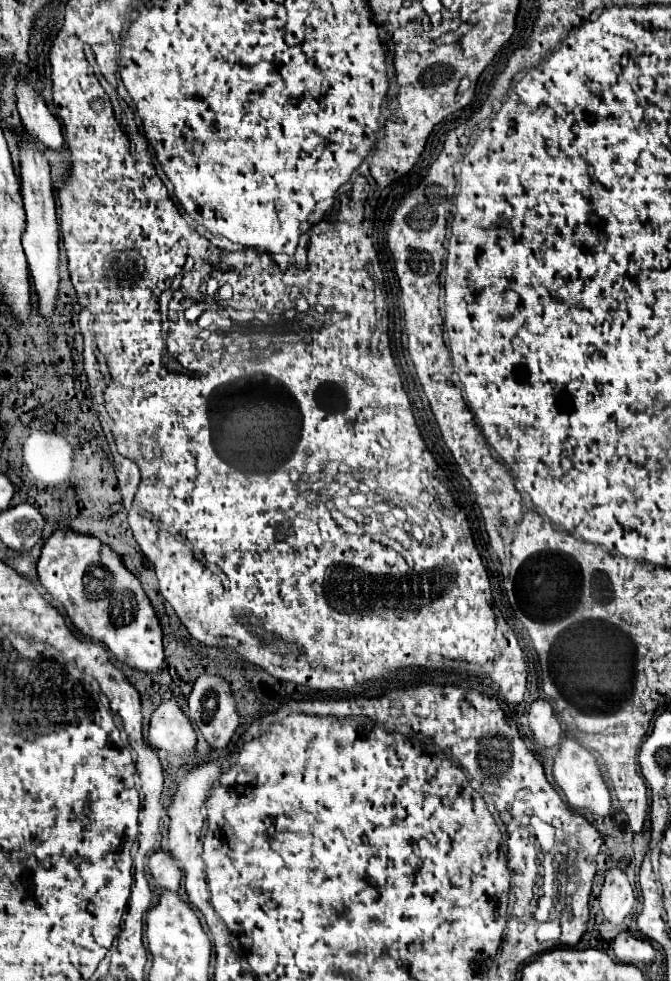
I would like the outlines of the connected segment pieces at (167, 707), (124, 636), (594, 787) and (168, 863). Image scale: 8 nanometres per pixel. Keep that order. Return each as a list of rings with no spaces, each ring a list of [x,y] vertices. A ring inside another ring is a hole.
[[[163,700],[151,714],[149,742],[153,748],[173,754],[191,752],[195,748],[195,730],[175,700]]]
[[[71,528],[55,530],[41,548],[37,572],[43,588],[63,606],[83,636],[103,642],[115,658],[137,670],[157,672],[163,664],[163,632],[159,618],[141,582],[125,568],[115,550],[95,536]]]
[[[565,738],[561,742],[559,752],[555,756],[555,764],[553,764],[553,778],[573,810],[583,812],[583,814],[599,814],[599,816],[605,816],[609,812],[611,792],[607,788],[607,782],[603,780],[599,762],[587,748],[583,748],[573,738]]]
[[[161,850],[155,852],[149,858],[149,870],[151,870],[151,876],[157,880],[159,888],[167,888],[167,890],[173,890],[173,892],[179,890],[181,870],[167,852],[161,852]]]

